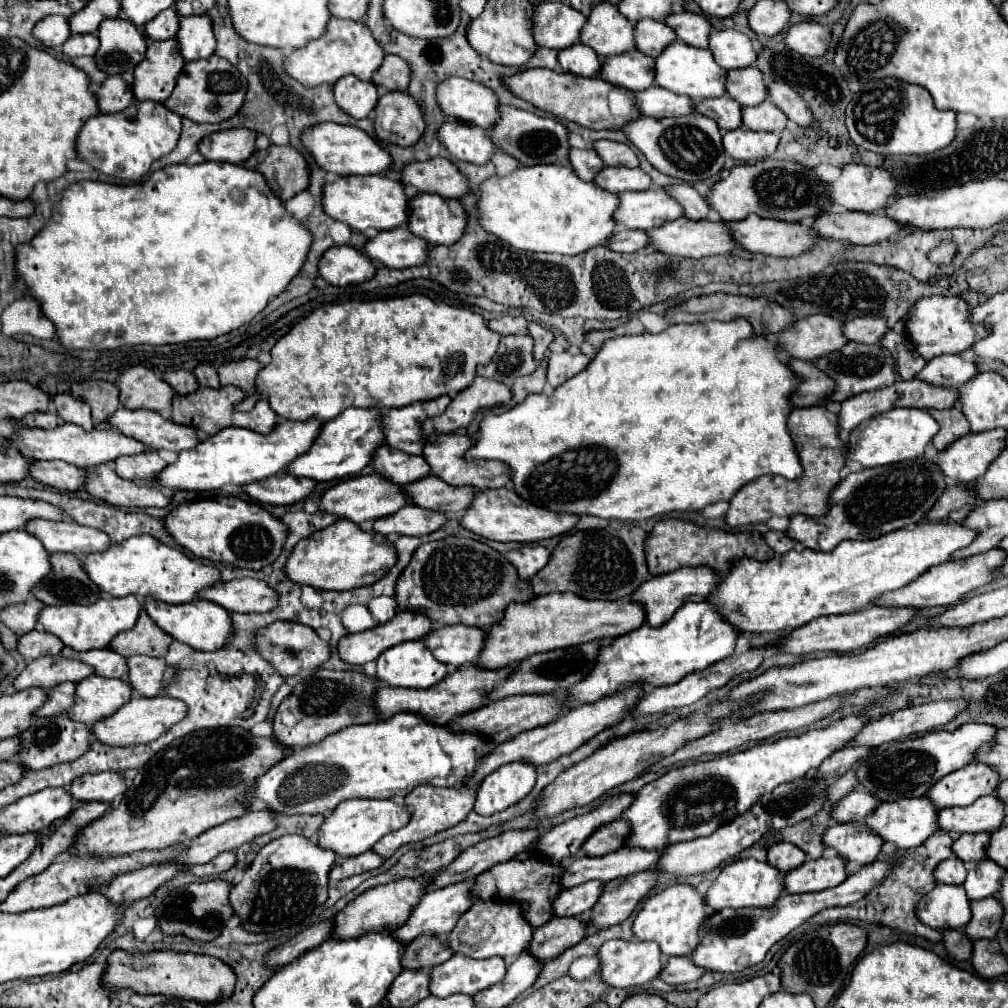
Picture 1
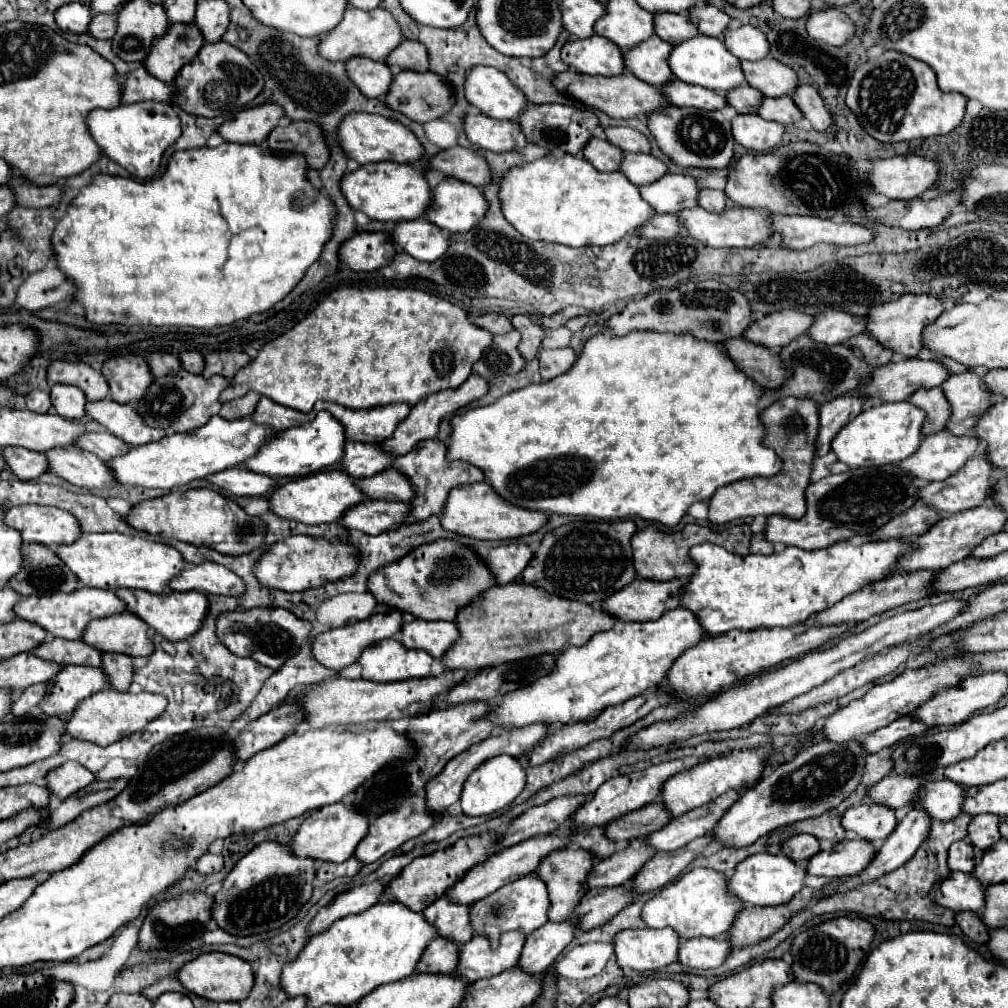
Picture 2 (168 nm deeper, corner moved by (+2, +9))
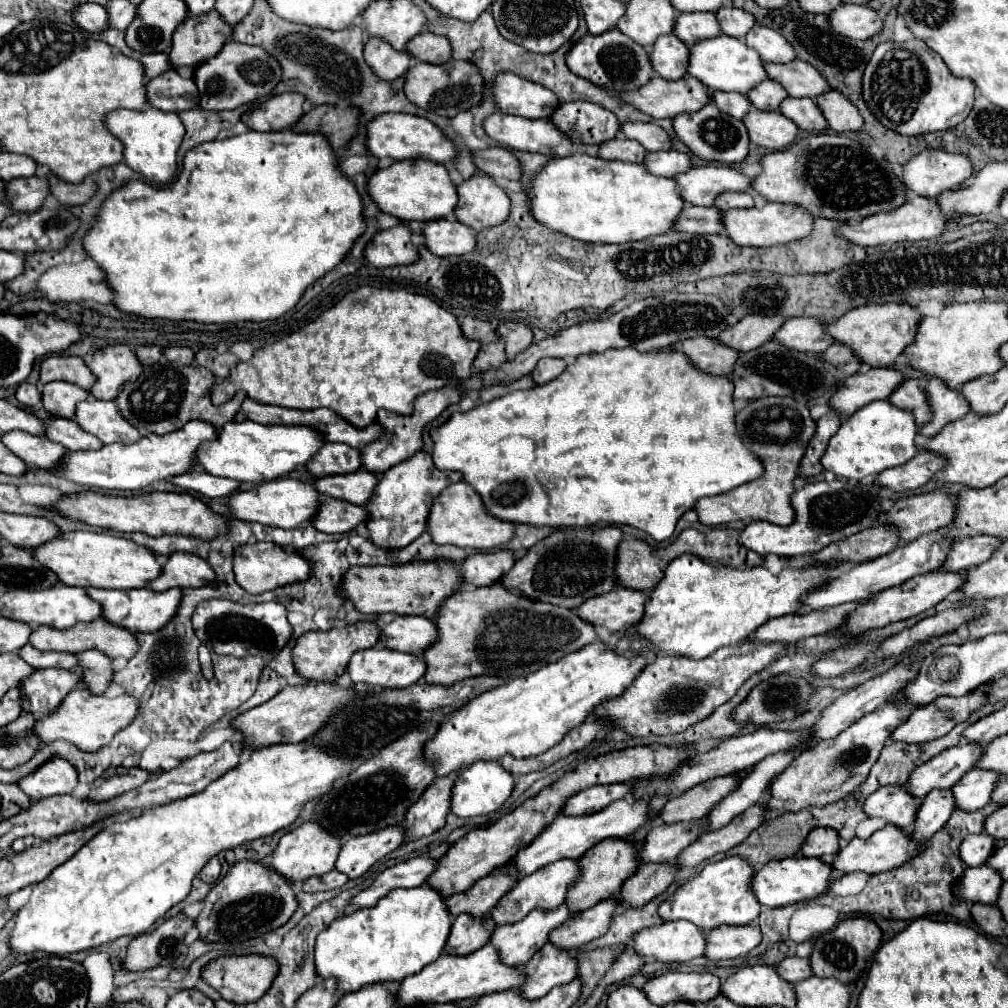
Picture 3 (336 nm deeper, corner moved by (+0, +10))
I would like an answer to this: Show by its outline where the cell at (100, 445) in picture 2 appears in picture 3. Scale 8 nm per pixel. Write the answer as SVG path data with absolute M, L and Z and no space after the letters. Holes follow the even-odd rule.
M48 418L48 432L44 432L44 436L56 444L62 444L66 450L100 448L100 440L96 440L96 436L80 430L80 426L68 418Z

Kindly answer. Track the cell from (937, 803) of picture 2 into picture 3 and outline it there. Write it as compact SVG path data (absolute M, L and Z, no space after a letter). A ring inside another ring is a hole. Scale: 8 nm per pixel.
M972 768L970 772L964 774L964 778L958 784L952 786L956 806L966 812L984 808L986 804L990 804L990 794L992 788L996 788L996 780L1000 780L996 772L986 772L984 768Z

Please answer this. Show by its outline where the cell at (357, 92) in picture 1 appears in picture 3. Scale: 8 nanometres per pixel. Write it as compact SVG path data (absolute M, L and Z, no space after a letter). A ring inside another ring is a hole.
M370 36L364 46L364 58L368 66L382 78L382 80L396 80L406 74L410 68L410 54L406 50L394 50L388 42L378 36Z

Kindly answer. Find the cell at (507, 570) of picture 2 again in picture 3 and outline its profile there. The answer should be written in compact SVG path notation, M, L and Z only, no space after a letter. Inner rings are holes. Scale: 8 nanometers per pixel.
M510 550L476 552L462 562L460 576L464 584L490 586L496 584L512 566L514 566L514 556Z

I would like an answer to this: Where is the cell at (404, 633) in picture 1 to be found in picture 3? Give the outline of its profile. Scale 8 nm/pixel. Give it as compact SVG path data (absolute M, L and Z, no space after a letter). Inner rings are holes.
M356 622L352 626L334 628L334 630L328 630L328 632L318 632L318 630L316 632L306 632L306 634L302 634L296 640L296 644L292 648L294 668L306 680L334 682L346 670L346 664L348 664L350 656L354 652L358 652L358 650L376 646L378 644L378 636L380 636L380 630L376 628L374 622Z

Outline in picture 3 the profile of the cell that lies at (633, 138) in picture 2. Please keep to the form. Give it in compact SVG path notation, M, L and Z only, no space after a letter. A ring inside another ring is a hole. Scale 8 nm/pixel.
M632 122L632 124L622 124L622 134L626 138L638 140L648 152L658 152L658 150L670 150L672 148L672 138L670 134L652 124L652 122Z

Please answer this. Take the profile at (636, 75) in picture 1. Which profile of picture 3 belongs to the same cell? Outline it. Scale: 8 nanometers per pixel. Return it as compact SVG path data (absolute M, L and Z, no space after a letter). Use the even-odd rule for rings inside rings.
M674 34L660 36L650 52L654 70L666 80L680 80L688 68L688 46Z

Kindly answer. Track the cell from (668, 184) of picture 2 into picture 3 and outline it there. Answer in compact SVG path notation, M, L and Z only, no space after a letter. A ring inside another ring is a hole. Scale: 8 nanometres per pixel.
M700 166L676 176L680 196L686 204L712 206L716 196L728 190L748 190L752 178L732 166Z

